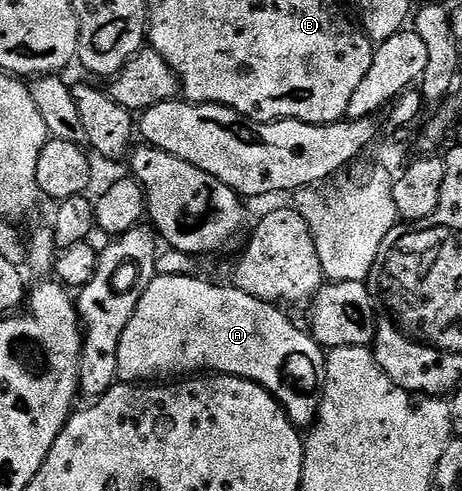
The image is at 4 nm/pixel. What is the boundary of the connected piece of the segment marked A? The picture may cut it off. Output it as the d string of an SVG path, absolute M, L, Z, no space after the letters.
M156 275L141 302L137 302L137 310L133 318L129 318L125 334L121 334L121 346L117 346L118 379L125 384L143 384L183 378L188 374L240 376L270 392L296 428L310 429L319 414L319 403L323 401L327 352L306 327L298 328L282 310L274 303L259 300L232 286L222 288L219 284L210 284L207 278Z

